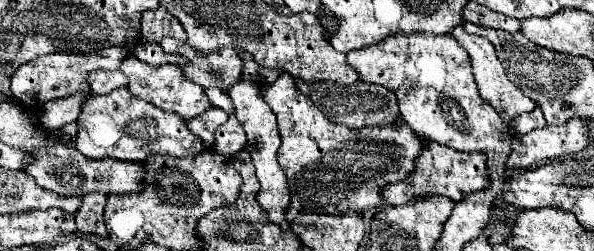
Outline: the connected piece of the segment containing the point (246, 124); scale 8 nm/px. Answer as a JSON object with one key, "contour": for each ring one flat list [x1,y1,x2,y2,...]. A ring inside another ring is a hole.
{"contour":[[248,80,236,82,230,88,228,94,230,94,230,98,232,98,234,106,236,106,236,118,238,118,238,122,242,124,242,128,244,128,244,132,248,136,248,146,246,148,248,148,248,152,252,156,252,164,256,166,256,176,260,180,260,192,258,192,256,200,268,212,268,218,272,222,276,222,278,226,288,230,290,226,288,226,288,222,284,218,284,212,290,206,290,190,288,190,284,170,276,162,276,152,280,148,280,134,278,134,278,126,276,126,276,116,268,108,268,104,262,100,260,88,250,84]]}

